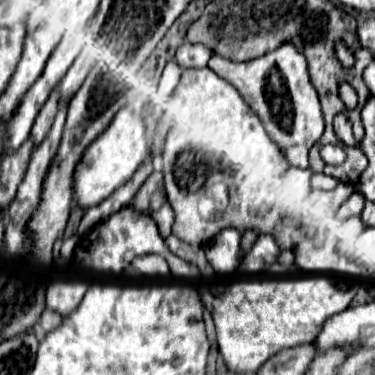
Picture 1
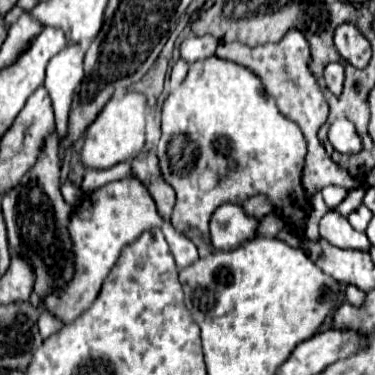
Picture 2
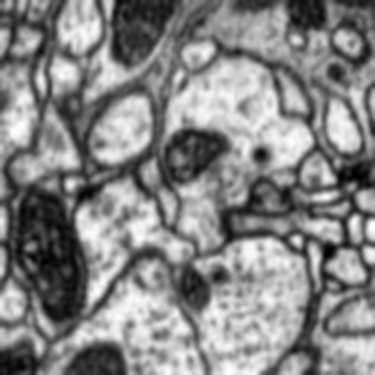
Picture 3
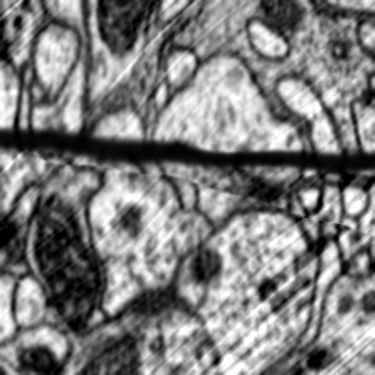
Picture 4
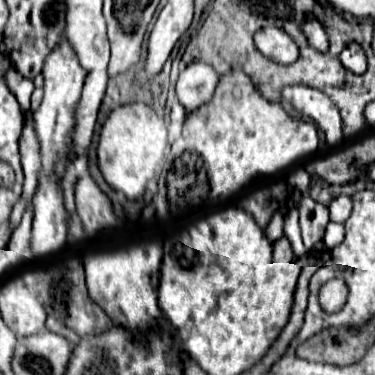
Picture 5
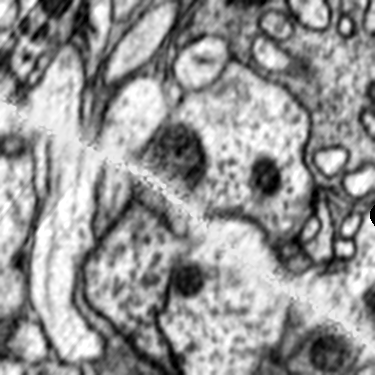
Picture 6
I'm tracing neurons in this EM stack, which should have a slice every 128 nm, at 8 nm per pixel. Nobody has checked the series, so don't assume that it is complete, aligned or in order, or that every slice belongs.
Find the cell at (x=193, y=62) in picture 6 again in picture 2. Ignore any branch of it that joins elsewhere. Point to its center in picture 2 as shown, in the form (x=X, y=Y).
(x=193, y=49)

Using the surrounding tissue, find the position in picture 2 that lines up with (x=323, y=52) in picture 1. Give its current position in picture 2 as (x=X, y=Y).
(x=332, y=45)

